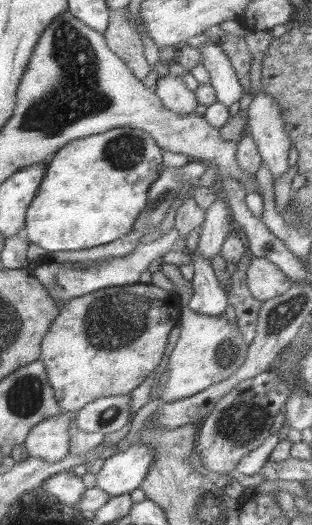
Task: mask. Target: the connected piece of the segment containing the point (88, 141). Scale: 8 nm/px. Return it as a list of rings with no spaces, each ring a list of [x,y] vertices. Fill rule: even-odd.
[[[128,127],[75,139],[53,157],[46,179],[27,211],[25,230],[29,241],[44,247],[47,252],[97,247],[133,232],[137,217],[148,203],[149,191],[164,170],[163,151],[155,138],[147,131]]]

